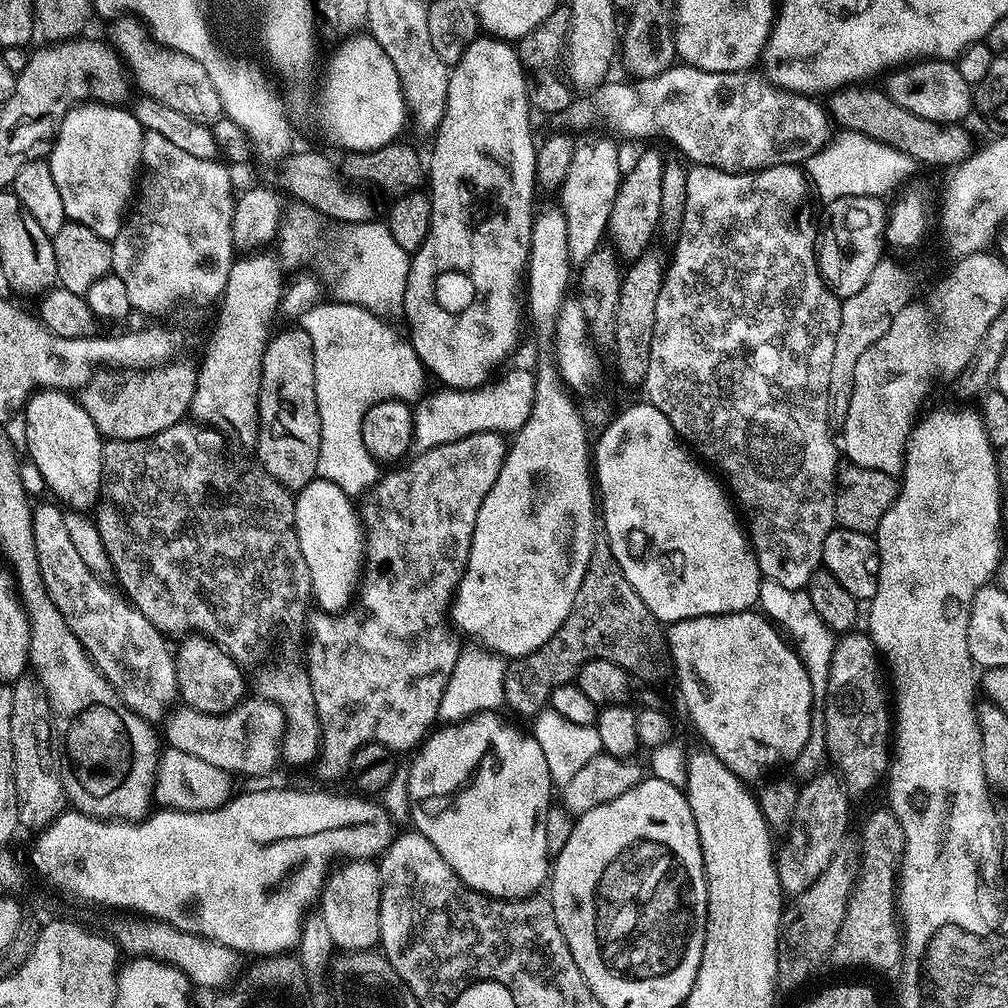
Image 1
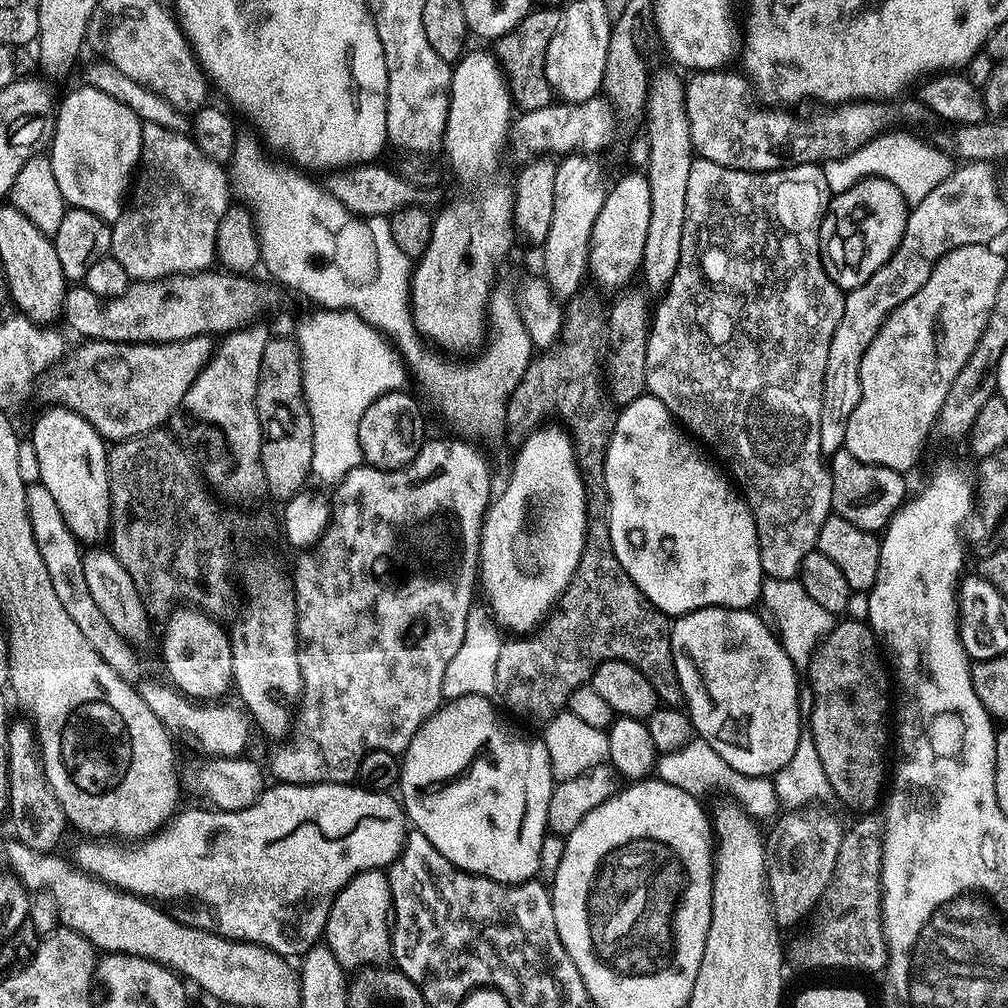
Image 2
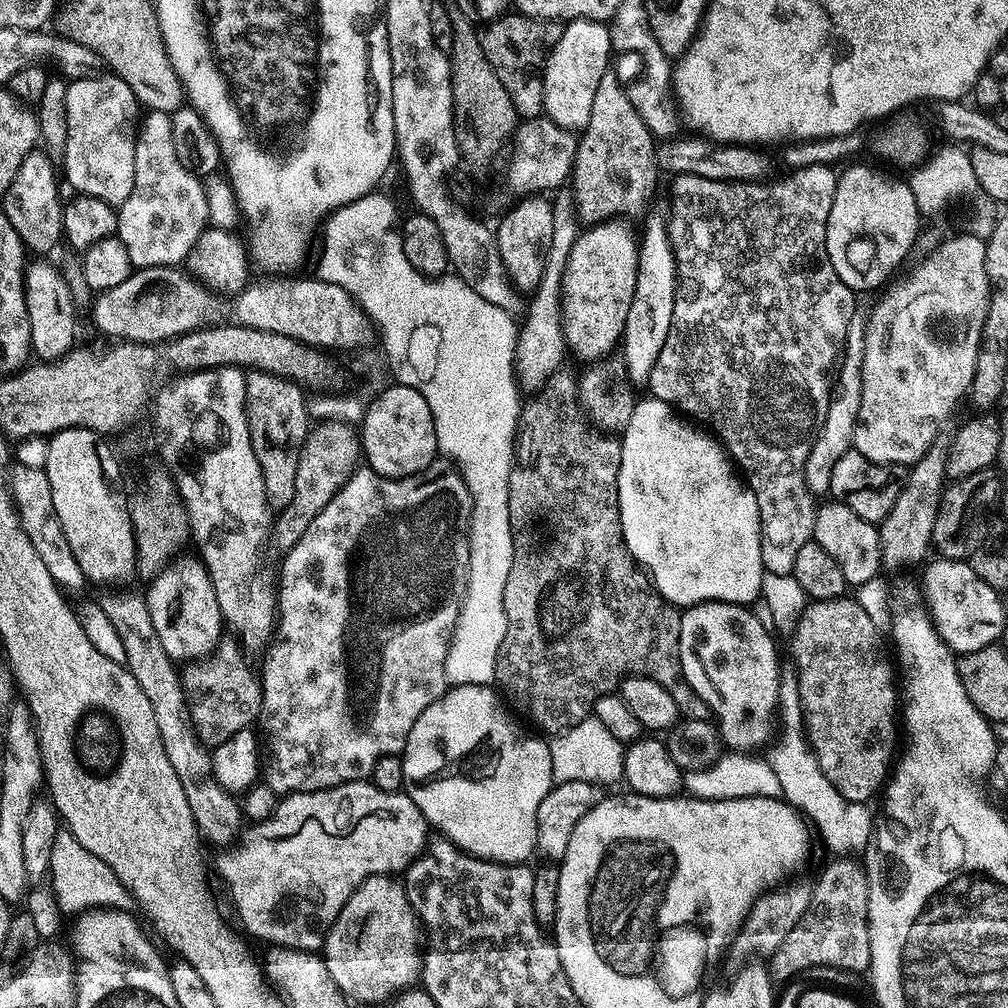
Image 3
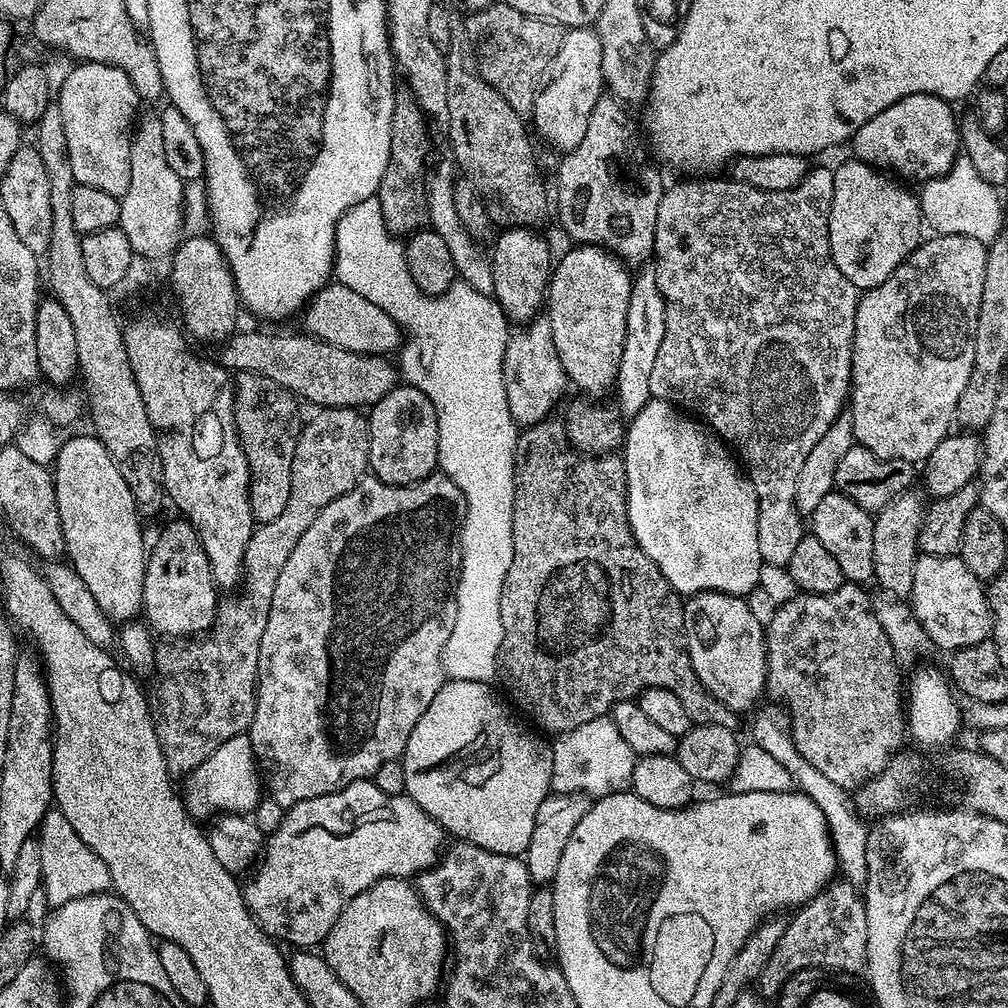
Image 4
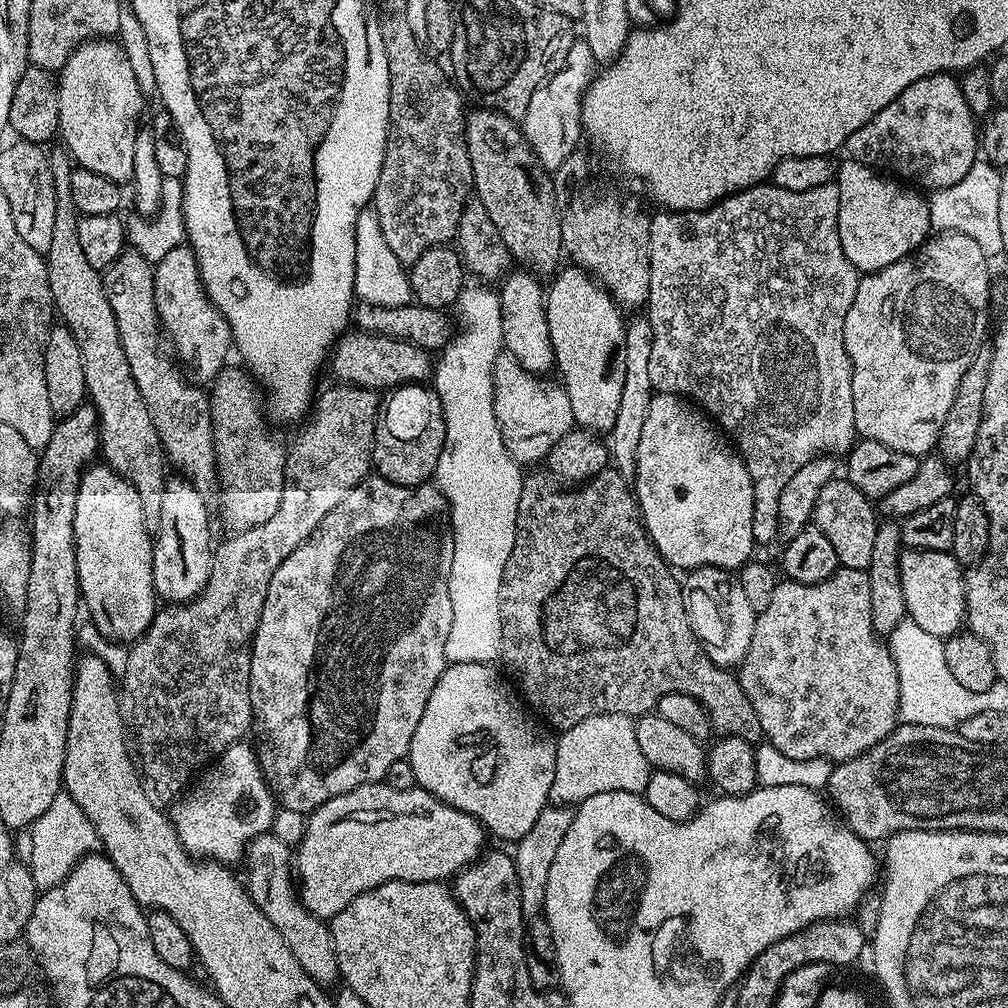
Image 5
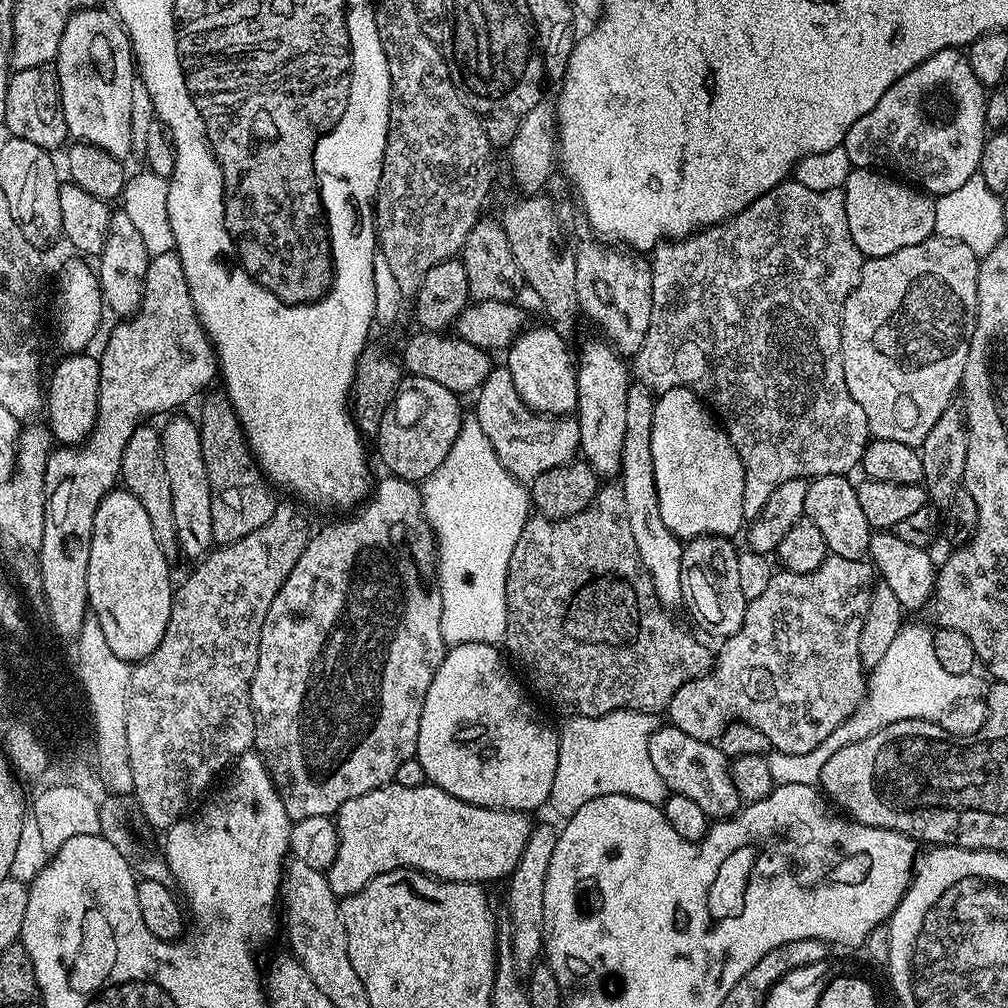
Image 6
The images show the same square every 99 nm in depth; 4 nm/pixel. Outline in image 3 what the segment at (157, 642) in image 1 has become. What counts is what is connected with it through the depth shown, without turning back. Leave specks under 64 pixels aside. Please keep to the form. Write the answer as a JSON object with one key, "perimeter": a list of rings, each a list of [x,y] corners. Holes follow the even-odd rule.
{"perimeter":[[[13,467],[10,472],[10,487],[22,530],[26,530],[26,538],[30,538],[34,551],[38,558],[42,558],[50,578],[54,578],[58,587],[68,594],[85,587],[82,566],[78,566],[78,558],[74,558],[74,550],[70,550],[70,542],[66,542],[66,534],[62,534],[62,522],[58,522],[58,514],[54,510],[54,494],[50,494],[50,478],[44,469]]]}

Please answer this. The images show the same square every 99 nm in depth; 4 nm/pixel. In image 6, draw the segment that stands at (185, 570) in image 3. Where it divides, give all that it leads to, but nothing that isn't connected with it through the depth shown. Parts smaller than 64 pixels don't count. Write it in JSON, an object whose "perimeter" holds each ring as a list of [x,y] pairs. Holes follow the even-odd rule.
{"perimeter":[[[175,416],[160,432],[162,462],[166,462],[166,475],[170,477],[177,549],[196,562],[207,556],[214,544],[210,526],[210,482],[206,474],[206,462],[202,458],[199,423],[193,417],[191,420],[188,416]]]}

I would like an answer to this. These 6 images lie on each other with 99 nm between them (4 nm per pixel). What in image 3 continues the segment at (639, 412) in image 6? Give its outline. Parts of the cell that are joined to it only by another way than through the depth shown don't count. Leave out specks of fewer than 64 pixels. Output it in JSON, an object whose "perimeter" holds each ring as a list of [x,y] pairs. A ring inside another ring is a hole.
{"perimeter":[[[660,208],[650,212],[643,217],[644,233],[641,231],[638,236],[638,282],[634,286],[634,302],[630,302],[630,314],[626,314],[622,337],[622,355],[626,370],[636,386],[647,385],[650,370],[654,370],[654,362],[658,362],[658,354],[662,354],[666,334],[670,334],[670,322],[674,318],[676,301],[676,259],[668,233],[669,213]]]}

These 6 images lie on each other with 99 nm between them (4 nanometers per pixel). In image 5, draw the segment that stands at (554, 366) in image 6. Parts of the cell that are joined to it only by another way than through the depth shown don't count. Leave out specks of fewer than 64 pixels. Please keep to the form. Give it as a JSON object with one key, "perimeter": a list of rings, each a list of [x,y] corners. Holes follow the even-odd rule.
{"perimeter":[[[509,271],[498,288],[500,309],[502,310],[502,330],[504,348],[526,370],[537,374],[553,371],[556,355],[550,340],[550,326],[546,318],[546,288],[531,271]]]}

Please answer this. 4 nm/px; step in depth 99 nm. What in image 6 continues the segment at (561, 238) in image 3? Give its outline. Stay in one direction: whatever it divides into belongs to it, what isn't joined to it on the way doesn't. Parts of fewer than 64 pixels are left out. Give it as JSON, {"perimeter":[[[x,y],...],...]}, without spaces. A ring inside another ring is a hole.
{"perimeter":[[[493,367],[486,382],[480,385],[475,393],[474,399],[474,418],[478,426],[482,426],[486,438],[490,438],[490,446],[494,446],[498,462],[502,462],[502,466],[506,466],[509,474],[517,480],[531,482],[538,478],[538,474],[546,474],[546,470],[571,464],[577,459],[580,450],[580,427],[576,419],[562,416],[547,417],[533,412],[526,406],[526,402],[522,402],[518,390],[514,390],[508,367]]]}

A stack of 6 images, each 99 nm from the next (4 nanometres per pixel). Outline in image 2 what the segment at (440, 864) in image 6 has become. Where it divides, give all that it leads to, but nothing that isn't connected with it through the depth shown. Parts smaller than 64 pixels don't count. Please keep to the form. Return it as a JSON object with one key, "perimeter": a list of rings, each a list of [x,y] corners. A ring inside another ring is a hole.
{"perimeter":[[[276,782],[265,787],[259,800],[246,810],[221,812],[205,808],[188,808],[185,812],[183,809],[163,830],[136,847],[103,848],[100,845],[103,843],[93,843],[96,845],[86,863],[87,871],[113,888],[152,902],[163,902],[182,924],[204,928],[228,940],[261,944],[285,958],[300,958],[310,951],[323,937],[330,906],[346,882],[359,872],[387,869],[400,855],[406,839],[401,801],[395,795],[371,792],[355,783]]]}

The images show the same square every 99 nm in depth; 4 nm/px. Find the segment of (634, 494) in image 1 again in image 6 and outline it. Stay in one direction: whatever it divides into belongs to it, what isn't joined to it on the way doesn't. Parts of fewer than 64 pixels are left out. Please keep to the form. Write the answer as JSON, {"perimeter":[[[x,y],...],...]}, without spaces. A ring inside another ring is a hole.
{"perimeter":[[[675,388],[659,393],[655,397],[654,426],[650,430],[650,454],[654,458],[654,486],[658,490],[658,510],[662,513],[662,522],[681,542],[691,542],[701,538],[732,538],[735,532],[745,527],[746,521],[742,510],[742,490],[744,489],[744,467],[738,450],[730,442],[727,432],[718,423],[717,417],[706,407],[703,400],[689,388]]]}

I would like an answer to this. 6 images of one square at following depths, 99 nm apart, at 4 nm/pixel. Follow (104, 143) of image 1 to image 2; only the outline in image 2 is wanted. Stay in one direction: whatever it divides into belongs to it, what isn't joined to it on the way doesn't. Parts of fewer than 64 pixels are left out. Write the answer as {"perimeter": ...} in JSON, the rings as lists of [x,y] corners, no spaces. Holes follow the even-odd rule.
{"perimeter":[[[81,86],[76,88],[64,101],[59,101],[56,113],[56,130],[52,134],[50,155],[54,166],[54,178],[58,178],[58,190],[62,190],[65,205],[90,210],[103,220],[114,222],[124,213],[126,197],[134,180],[140,162],[142,122],[122,102],[102,94],[102,90]]]}

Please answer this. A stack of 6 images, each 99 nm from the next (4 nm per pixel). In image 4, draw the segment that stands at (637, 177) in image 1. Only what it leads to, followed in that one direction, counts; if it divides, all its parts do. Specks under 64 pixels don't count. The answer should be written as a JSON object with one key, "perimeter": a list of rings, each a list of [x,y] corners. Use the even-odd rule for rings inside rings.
{"perimeter":[[[594,244],[572,246],[564,257],[555,261],[552,278],[548,282],[546,315],[558,362],[562,362],[565,377],[588,398],[600,398],[603,392],[611,393],[616,383],[618,362],[622,362],[622,346],[626,342],[626,310],[630,306],[630,290],[634,276],[623,260]]]}

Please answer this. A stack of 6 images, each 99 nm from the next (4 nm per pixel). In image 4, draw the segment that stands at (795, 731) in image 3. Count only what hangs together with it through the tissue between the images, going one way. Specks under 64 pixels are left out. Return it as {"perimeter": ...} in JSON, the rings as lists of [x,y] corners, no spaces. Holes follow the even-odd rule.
{"perimeter":[[[778,704],[767,705],[768,708],[752,724],[751,741],[760,749],[773,755],[774,759],[782,763],[792,776],[793,783],[805,796],[810,797],[815,805],[822,810],[827,820],[829,836],[836,852],[839,871],[848,883],[855,888],[863,889],[868,878],[866,874],[866,842],[868,841],[869,827],[865,819],[856,811],[847,791],[830,781],[830,778],[819,773],[818,768],[810,765],[798,753],[796,743],[791,735],[791,724],[787,711]]]}

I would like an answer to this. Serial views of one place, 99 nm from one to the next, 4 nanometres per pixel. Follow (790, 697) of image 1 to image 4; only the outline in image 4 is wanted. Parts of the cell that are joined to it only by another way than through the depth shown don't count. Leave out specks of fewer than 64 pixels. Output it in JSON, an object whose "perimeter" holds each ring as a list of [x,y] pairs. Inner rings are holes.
{"perimeter":[[[698,592],[687,597],[684,606],[684,638],[688,641],[688,657],[690,666],[694,666],[694,674],[698,674],[700,685],[718,702],[737,714],[748,712],[760,696],[765,695],[768,682],[768,646],[766,628],[759,624],[750,614],[747,599],[742,596],[731,596],[725,592]]]}

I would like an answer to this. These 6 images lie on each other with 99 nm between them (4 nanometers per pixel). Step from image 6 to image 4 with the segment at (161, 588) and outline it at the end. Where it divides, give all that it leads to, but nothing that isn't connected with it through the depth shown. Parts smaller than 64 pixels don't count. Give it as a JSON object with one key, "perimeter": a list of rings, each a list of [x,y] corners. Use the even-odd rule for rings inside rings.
{"perimeter":[[[95,435],[76,436],[73,440],[65,439],[60,446],[60,452],[56,455],[54,465],[54,479],[56,481],[56,505],[58,506],[58,518],[62,522],[62,534],[64,535],[64,551],[67,559],[70,561],[74,571],[78,577],[86,582],[87,589],[90,594],[94,594],[94,599],[101,607],[103,614],[109,617],[113,622],[132,622],[141,615],[144,607],[144,599],[142,598],[142,590],[144,589],[144,565],[146,563],[146,544],[144,548],[144,536],[140,533],[140,520],[138,509],[136,507],[136,499],[132,497],[130,486],[126,482],[126,478],[122,478],[122,474],[118,474],[118,466],[110,458],[110,454],[106,450],[106,446]]]}

